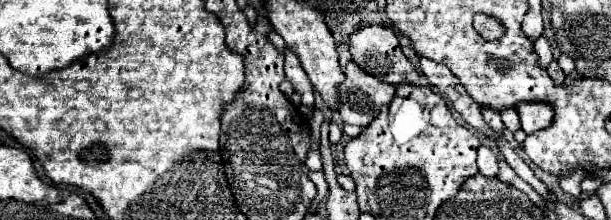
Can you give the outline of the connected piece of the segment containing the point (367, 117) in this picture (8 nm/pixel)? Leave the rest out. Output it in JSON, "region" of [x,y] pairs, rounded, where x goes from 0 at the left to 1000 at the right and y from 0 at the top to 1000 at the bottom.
{"region":[[[581,282],[568,291],[565,336],[568,364],[555,391],[561,455],[561,473],[555,482],[555,518],[565,564],[584,564],[597,582],[614,545],[614,527],[620,527],[624,482],[640,464],[646,391],[614,364]]]}

